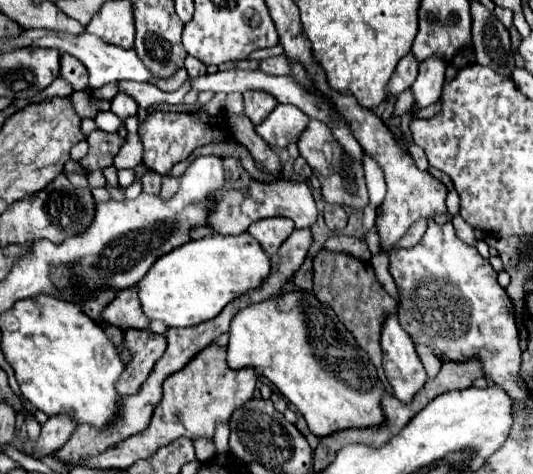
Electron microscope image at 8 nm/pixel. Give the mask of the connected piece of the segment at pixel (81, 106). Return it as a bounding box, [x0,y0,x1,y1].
[68,90,110,119]

